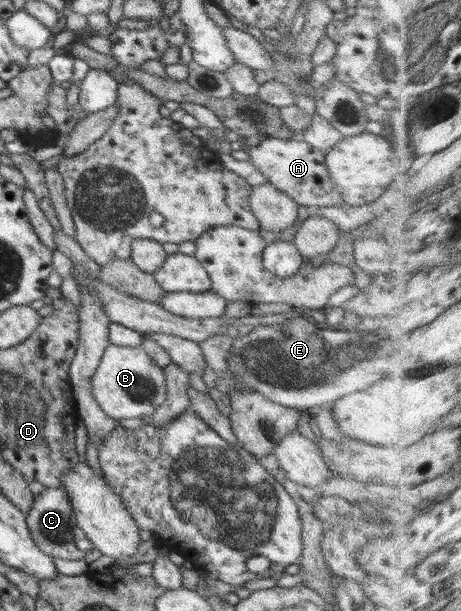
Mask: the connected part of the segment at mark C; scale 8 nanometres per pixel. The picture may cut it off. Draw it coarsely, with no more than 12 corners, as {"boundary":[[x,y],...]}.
{"boundary":[[47,488],[25,521],[52,558],[84,559],[93,549],[68,496]]}

